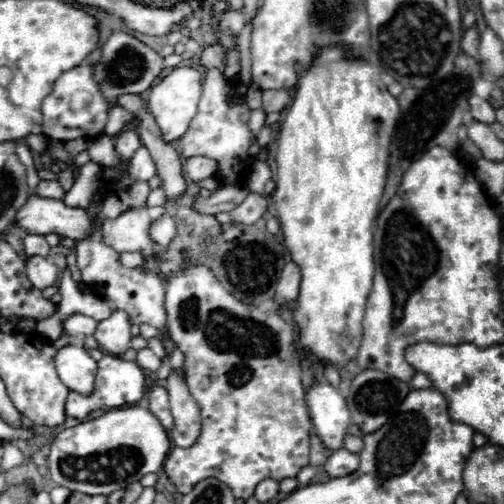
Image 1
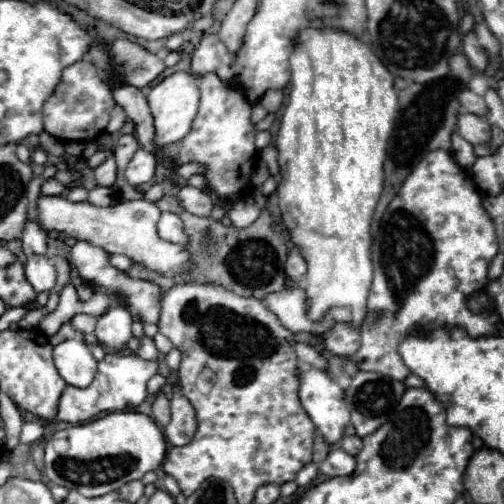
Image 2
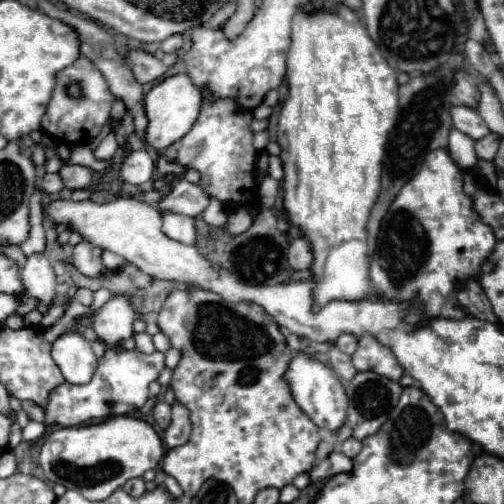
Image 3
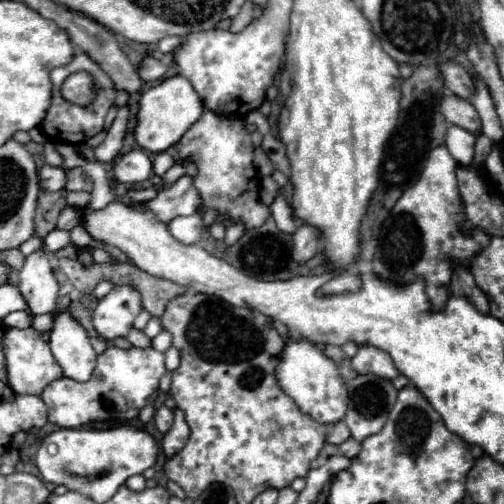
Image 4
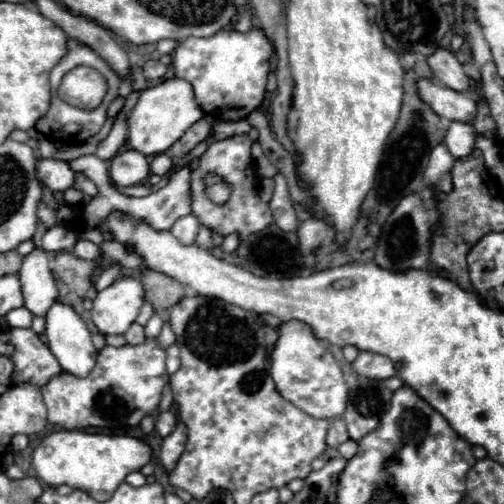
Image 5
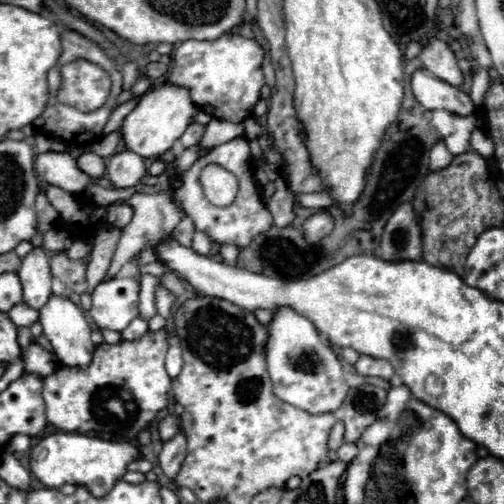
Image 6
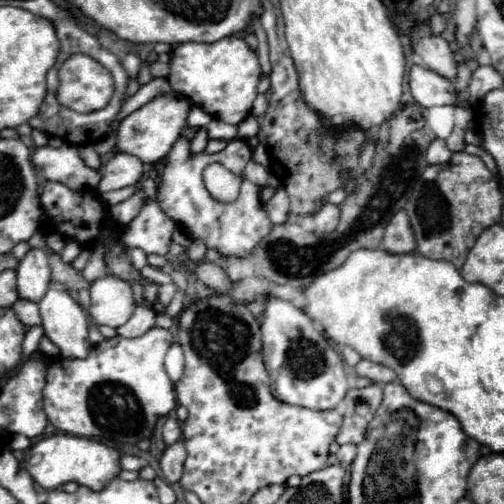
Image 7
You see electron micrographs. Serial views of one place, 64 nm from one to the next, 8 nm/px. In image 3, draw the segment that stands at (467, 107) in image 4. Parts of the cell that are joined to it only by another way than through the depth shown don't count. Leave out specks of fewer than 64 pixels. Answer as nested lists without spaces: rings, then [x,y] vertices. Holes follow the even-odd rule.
[[[454,106],[450,110],[452,114],[452,124],[456,130],[460,130],[462,134],[470,136],[472,140],[480,140],[484,136],[490,134],[486,122],[480,118],[480,114],[472,108],[466,108],[466,106]]]

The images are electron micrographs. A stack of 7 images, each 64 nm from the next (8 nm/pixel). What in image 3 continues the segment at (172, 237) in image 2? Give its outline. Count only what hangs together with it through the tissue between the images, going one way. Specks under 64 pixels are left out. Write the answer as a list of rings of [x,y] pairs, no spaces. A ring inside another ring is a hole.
[[[166,212],[162,216],[162,232],[176,240],[185,244],[193,244],[196,242],[196,228],[194,228],[194,218],[182,216],[182,214],[172,214]]]

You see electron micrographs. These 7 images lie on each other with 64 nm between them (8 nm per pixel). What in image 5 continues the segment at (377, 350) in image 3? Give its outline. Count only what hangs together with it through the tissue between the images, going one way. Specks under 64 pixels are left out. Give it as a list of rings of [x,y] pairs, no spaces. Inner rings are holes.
[[[360,352],[358,358],[352,362],[352,368],[360,376],[378,378],[378,380],[386,380],[386,378],[392,378],[396,374],[388,356],[380,356],[380,354],[374,354],[374,352]]]

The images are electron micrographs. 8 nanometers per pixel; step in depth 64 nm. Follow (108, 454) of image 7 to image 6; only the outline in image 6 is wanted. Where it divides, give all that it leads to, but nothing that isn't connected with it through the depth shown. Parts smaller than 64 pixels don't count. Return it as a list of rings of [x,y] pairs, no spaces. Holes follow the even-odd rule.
[[[56,432],[56,434],[44,436],[32,448],[30,466],[32,466],[34,476],[46,488],[60,488],[62,484],[76,484],[76,486],[86,486],[92,492],[92,496],[102,498],[126,474],[128,464],[134,460],[142,460],[142,452],[136,444],[102,440],[96,436],[78,434],[78,432]]]

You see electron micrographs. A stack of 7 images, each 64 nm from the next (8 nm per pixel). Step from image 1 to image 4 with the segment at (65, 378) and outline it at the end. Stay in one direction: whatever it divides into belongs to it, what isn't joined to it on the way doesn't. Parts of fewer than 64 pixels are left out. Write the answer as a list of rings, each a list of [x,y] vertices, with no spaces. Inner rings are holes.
[[[68,312],[56,316],[50,330],[50,348],[66,378],[86,382],[92,376],[96,366],[96,352],[90,346],[86,330]]]

